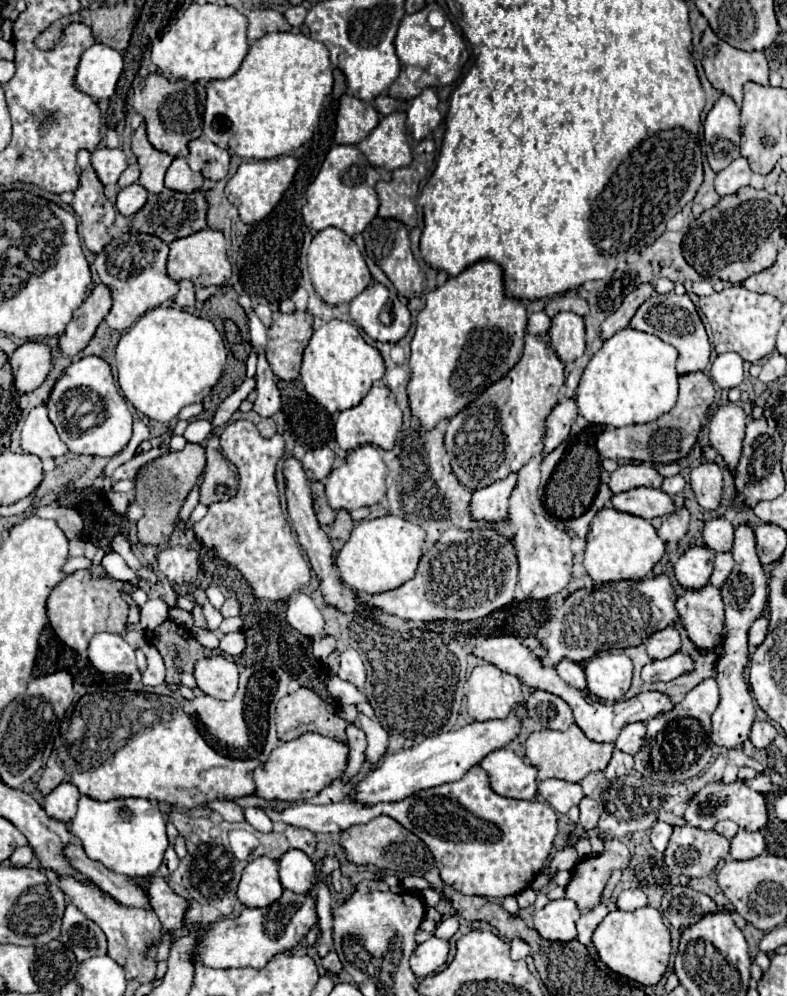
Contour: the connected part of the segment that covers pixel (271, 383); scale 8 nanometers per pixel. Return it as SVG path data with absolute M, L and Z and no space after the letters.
M258 356L258 382L256 392L258 398L254 402L254 412L260 416L272 416L280 410L280 392L276 386L276 376L272 374L264 356Z

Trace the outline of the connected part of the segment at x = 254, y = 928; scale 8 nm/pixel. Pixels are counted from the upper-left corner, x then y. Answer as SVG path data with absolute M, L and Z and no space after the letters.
M284 890L282 898L272 906L246 908L238 918L224 918L204 928L196 944L196 954L200 962L210 968L264 968L274 954L290 950L308 934L316 924L314 906L312 896Z

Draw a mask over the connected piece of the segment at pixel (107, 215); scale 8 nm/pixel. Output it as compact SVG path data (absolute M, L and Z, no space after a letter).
M88 150L78 152L76 172L80 174L80 184L74 192L72 210L80 218L86 248L94 254L100 254L104 246L112 240L108 228L114 224L116 212L104 196L104 186L100 184L94 168L90 166Z

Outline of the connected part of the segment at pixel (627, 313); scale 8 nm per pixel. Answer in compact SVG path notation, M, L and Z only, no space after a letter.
M644 284L644 286L636 288L632 294L628 294L628 296L624 298L622 306L620 306L616 312L612 312L612 314L600 324L600 338L602 338L602 340L608 340L608 338L612 338L618 330L626 328L628 322L630 322L630 318L632 318L634 312L636 312L636 308L638 308L652 292L654 292L654 290L652 290L652 284Z

